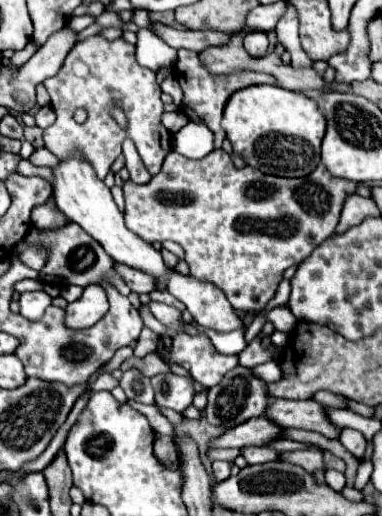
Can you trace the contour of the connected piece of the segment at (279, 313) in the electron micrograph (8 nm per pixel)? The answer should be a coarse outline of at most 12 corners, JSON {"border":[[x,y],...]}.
{"border":[[282,305],[270,310],[266,319],[274,329],[290,333],[296,319],[288,307]]}

